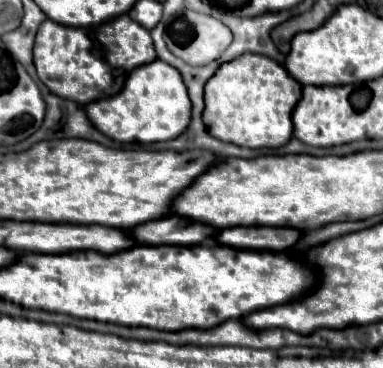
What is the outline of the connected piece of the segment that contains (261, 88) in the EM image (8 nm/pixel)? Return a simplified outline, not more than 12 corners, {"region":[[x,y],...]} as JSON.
{"region":[[245,53],[205,85],[209,133],[279,147],[301,97],[285,67]]}

